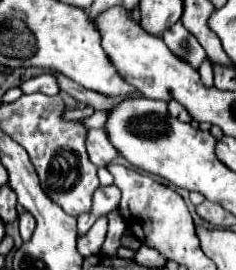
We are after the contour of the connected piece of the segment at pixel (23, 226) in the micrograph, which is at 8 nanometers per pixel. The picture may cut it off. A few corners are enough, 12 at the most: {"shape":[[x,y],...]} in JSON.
{"shape":[[30,213],[20,215],[20,235],[30,239],[34,233],[34,217]]}

